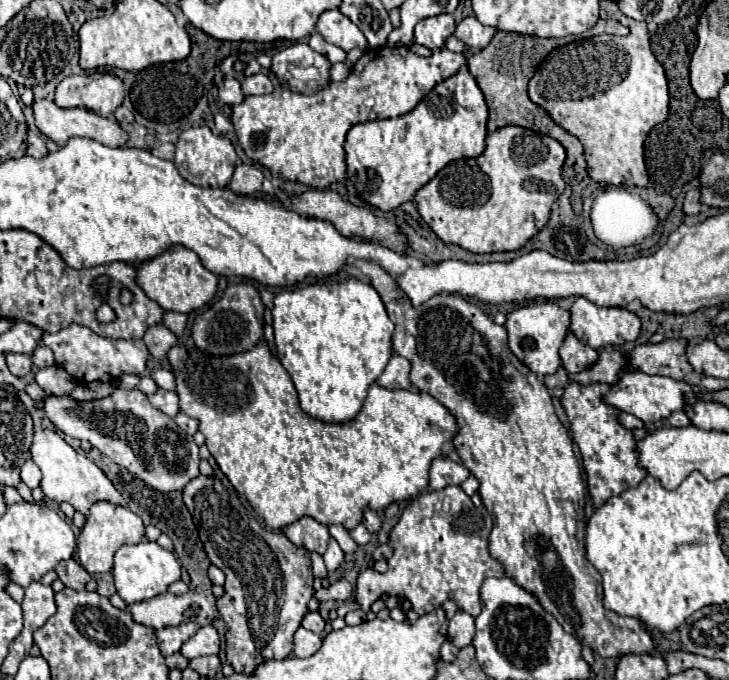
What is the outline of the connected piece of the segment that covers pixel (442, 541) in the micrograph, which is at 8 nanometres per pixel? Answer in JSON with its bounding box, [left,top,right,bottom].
[354,486,504,616]

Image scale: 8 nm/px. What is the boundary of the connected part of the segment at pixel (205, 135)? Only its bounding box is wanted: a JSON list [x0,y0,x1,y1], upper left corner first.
[174,126,236,188]

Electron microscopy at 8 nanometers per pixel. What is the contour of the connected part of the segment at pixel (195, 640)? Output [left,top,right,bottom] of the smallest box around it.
[180,626,220,660]

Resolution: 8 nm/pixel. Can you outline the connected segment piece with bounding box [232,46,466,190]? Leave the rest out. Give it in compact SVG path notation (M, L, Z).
M380 48L368 50L350 70L350 76L342 82L330 82L328 88L316 92L316 96L292 92L284 88L272 70L266 76L274 82L274 92L264 96L246 96L244 102L234 106L232 124L240 146L248 158L266 166L272 176L284 180L298 180L316 190L324 190L330 184L346 178L346 152L344 136L360 122L396 118L410 112L436 84L454 76L466 64L464 54L454 54L446 48L432 52L430 58L420 58L404 48Z

